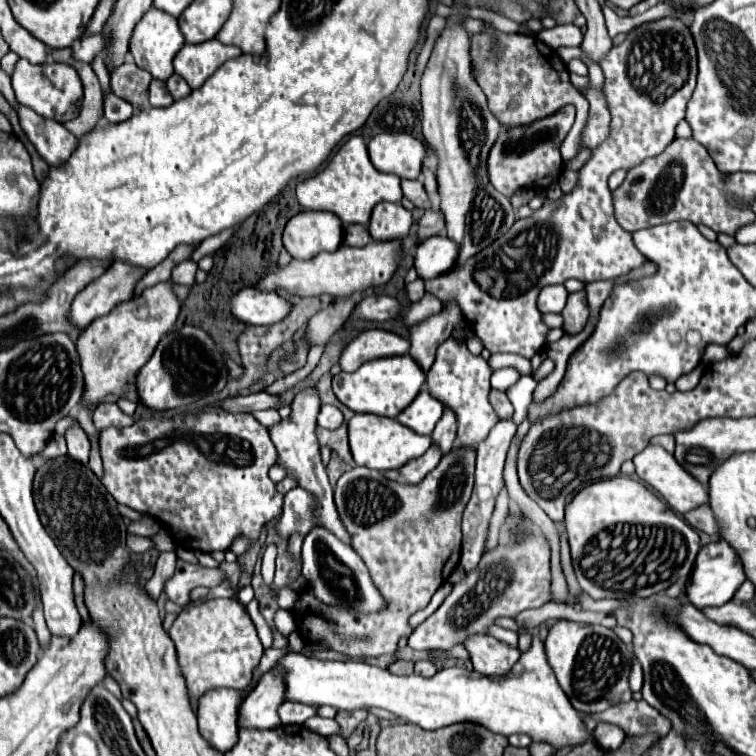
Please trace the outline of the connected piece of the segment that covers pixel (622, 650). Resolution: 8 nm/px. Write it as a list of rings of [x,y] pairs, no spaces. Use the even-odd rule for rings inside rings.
[[[558,620],[548,630],[544,650],[548,664],[576,710],[594,714],[604,712],[618,702],[632,700],[632,692],[628,690],[628,670],[634,654],[632,648],[626,646],[610,628]]]

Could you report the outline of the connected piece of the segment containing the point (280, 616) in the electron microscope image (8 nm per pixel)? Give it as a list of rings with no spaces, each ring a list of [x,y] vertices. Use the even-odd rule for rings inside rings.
[[[278,610],[276,616],[274,616],[274,622],[276,622],[276,628],[278,628],[285,637],[288,637],[290,632],[296,630],[296,618],[294,618],[294,614],[288,612],[288,610]]]

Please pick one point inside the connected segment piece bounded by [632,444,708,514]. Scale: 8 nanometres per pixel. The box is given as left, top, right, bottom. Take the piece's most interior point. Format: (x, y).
(654, 465)

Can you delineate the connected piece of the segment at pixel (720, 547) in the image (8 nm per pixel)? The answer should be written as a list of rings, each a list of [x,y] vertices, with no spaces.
[[[724,540],[712,542],[712,544],[702,546],[696,556],[692,578],[690,578],[690,584],[686,586],[686,596],[690,604],[694,604],[698,610],[722,606],[732,600],[734,592],[740,588],[744,580],[746,580],[744,568],[740,566],[740,558],[736,558],[736,552]]]

